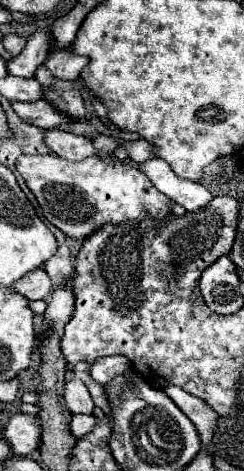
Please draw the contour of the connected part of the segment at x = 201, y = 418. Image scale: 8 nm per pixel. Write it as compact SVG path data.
M170 386L164 392L174 402L178 402L180 410L194 422L194 426L198 428L200 438L202 438L202 442L206 446L212 440L212 436L214 436L214 430L216 430L216 424L218 424L218 418L220 416L212 408L208 408L200 398L188 394L188 392L184 392L184 390L176 388L176 386Z

